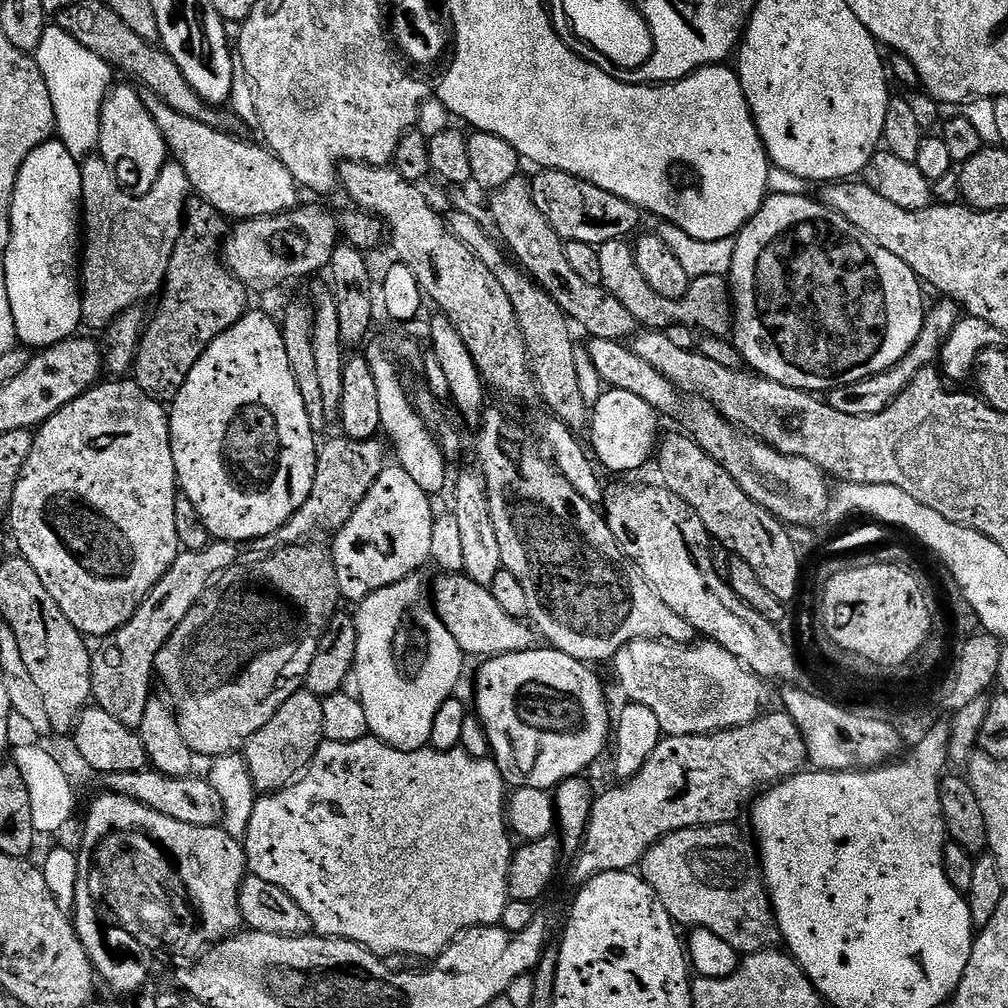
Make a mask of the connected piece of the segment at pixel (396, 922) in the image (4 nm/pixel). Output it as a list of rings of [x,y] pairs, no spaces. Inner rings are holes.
[[[365,738],[352,742],[327,741],[321,744],[312,763],[299,779],[280,792],[261,795],[252,811],[248,831],[244,833],[242,843],[244,857],[248,860],[248,872],[262,878],[262,882],[270,882],[286,890],[286,894],[290,894],[290,898],[294,898],[294,902],[298,902],[298,906],[306,910],[313,929],[319,935],[337,940],[352,940],[381,958],[435,958],[469,928],[499,925],[502,910],[506,910],[509,902],[508,871],[514,851],[511,839],[513,840],[513,837],[506,819],[506,785],[495,760],[471,757],[460,746],[448,752],[437,752],[431,746],[419,748],[416,752],[403,752],[383,744],[381,740]]]

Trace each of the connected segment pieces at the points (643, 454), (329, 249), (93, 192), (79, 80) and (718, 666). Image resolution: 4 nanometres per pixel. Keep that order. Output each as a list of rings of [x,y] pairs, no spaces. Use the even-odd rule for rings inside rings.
[[[617,388],[603,391],[592,409],[588,427],[592,442],[590,448],[597,463],[612,472],[634,472],[640,469],[657,449],[660,436],[658,422],[659,413],[644,398],[639,398],[638,394]]]
[[[297,206],[291,212],[279,212],[277,216],[259,216],[231,225],[222,245],[222,260],[232,277],[242,282],[249,293],[272,292],[291,280],[300,280],[303,276],[314,275],[315,272],[323,273],[327,269],[336,246],[342,240],[340,224],[324,208],[304,207]]]
[[[102,158],[96,160],[84,160],[80,166],[82,174],[82,324],[87,328],[100,328],[100,330],[108,329],[114,321],[122,315],[126,310],[143,305],[143,300],[148,300],[157,295],[164,287],[164,281],[168,279],[168,267],[170,266],[170,258],[176,249],[178,238],[184,229],[184,213],[190,203],[190,193],[192,187],[186,178],[186,170],[182,170],[182,166],[175,162],[165,163],[163,170],[158,174],[158,182],[154,182],[154,186],[144,196],[134,196],[130,192],[125,192],[121,188],[120,183],[116,180],[116,176],[112,173],[108,163]]]
[[[55,26],[45,28],[34,59],[46,78],[46,86],[50,90],[50,102],[54,104],[55,135],[69,146],[99,145],[102,106],[105,96],[114,84],[112,65],[98,58],[98,54],[90,54],[90,50],[82,46],[82,42],[74,42],[74,38],[66,34],[66,30]]]
[[[635,640],[622,646],[614,657],[621,690],[631,703],[654,710],[661,733],[705,736],[753,724],[765,711],[769,685],[722,646],[700,643],[693,646],[669,644],[663,640]]]

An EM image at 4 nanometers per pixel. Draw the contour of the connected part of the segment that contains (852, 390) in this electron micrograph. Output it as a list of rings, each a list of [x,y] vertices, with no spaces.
[[[947,298],[939,301],[941,304],[936,304],[927,309],[924,318],[924,328],[920,331],[919,338],[914,342],[914,346],[906,354],[906,358],[902,358],[893,368],[887,368],[885,372],[874,374],[870,378],[866,378],[862,382],[854,382],[846,386],[838,386],[827,393],[826,402],[834,410],[839,410],[841,414],[850,414],[850,418],[870,418],[874,414],[882,414],[882,410],[886,410],[893,402],[904,393],[910,384],[914,382],[914,378],[923,368],[930,368],[937,360],[940,359],[940,349],[943,348],[946,339],[946,333],[952,332],[954,326],[962,319],[962,309],[954,300]]]

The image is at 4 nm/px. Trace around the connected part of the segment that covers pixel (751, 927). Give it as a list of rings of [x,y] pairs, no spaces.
[[[706,824],[699,828],[683,828],[664,836],[640,859],[639,875],[654,889],[662,906],[677,925],[688,924],[689,929],[705,928],[710,934],[718,934],[722,942],[730,942],[741,954],[759,954],[781,943],[780,927],[772,913],[764,873],[758,863],[758,852],[750,846],[750,840],[731,824]]]

